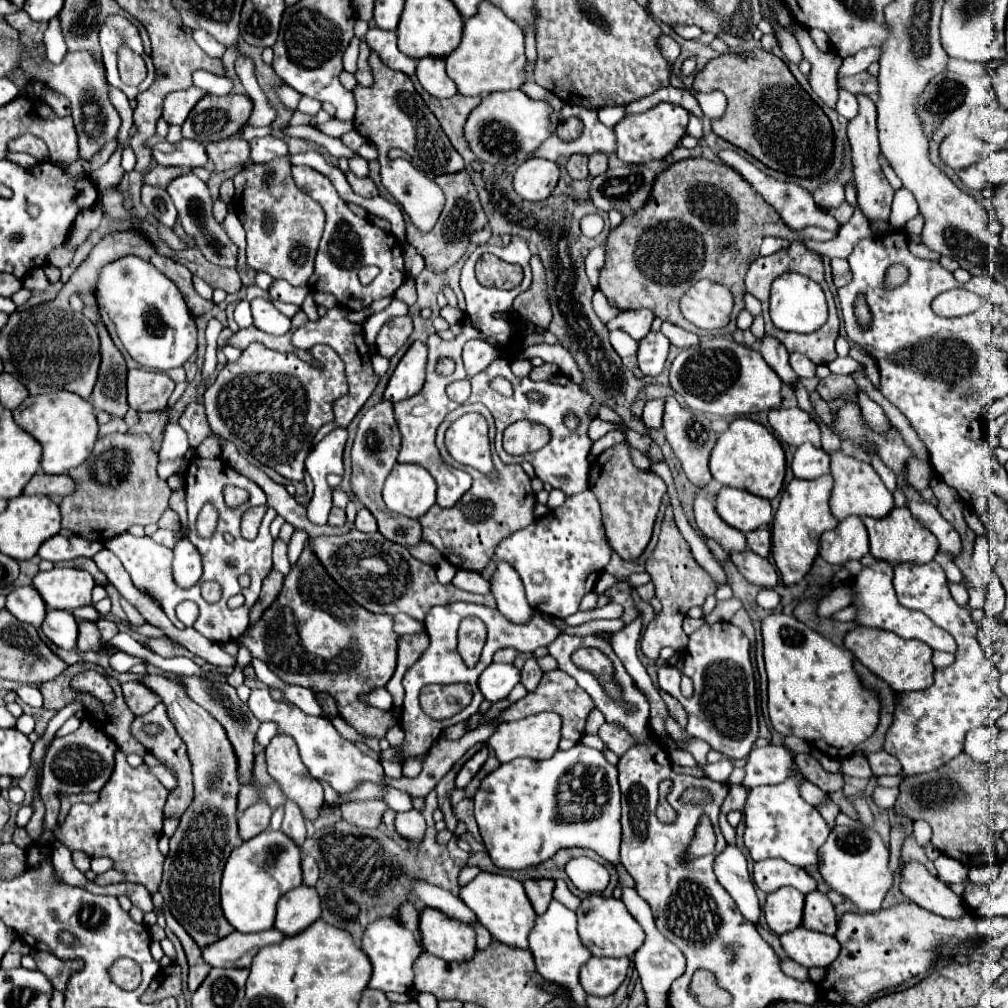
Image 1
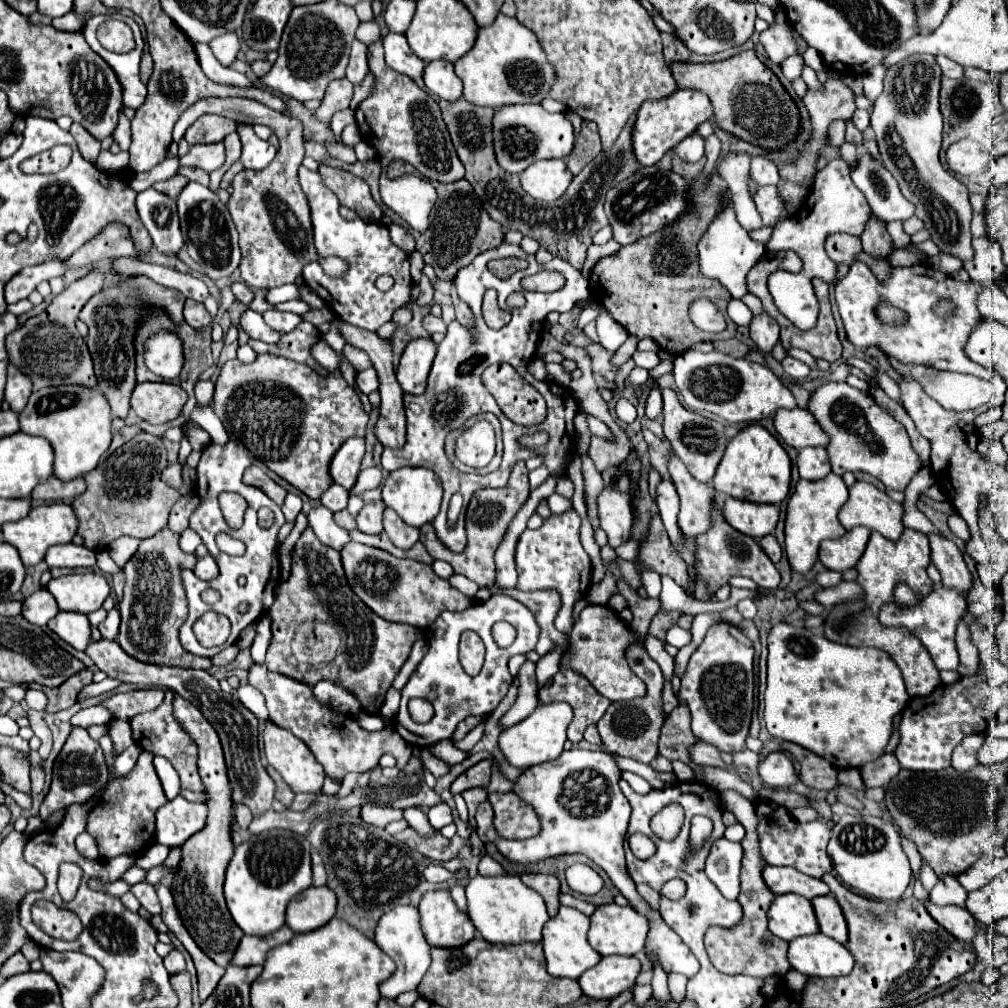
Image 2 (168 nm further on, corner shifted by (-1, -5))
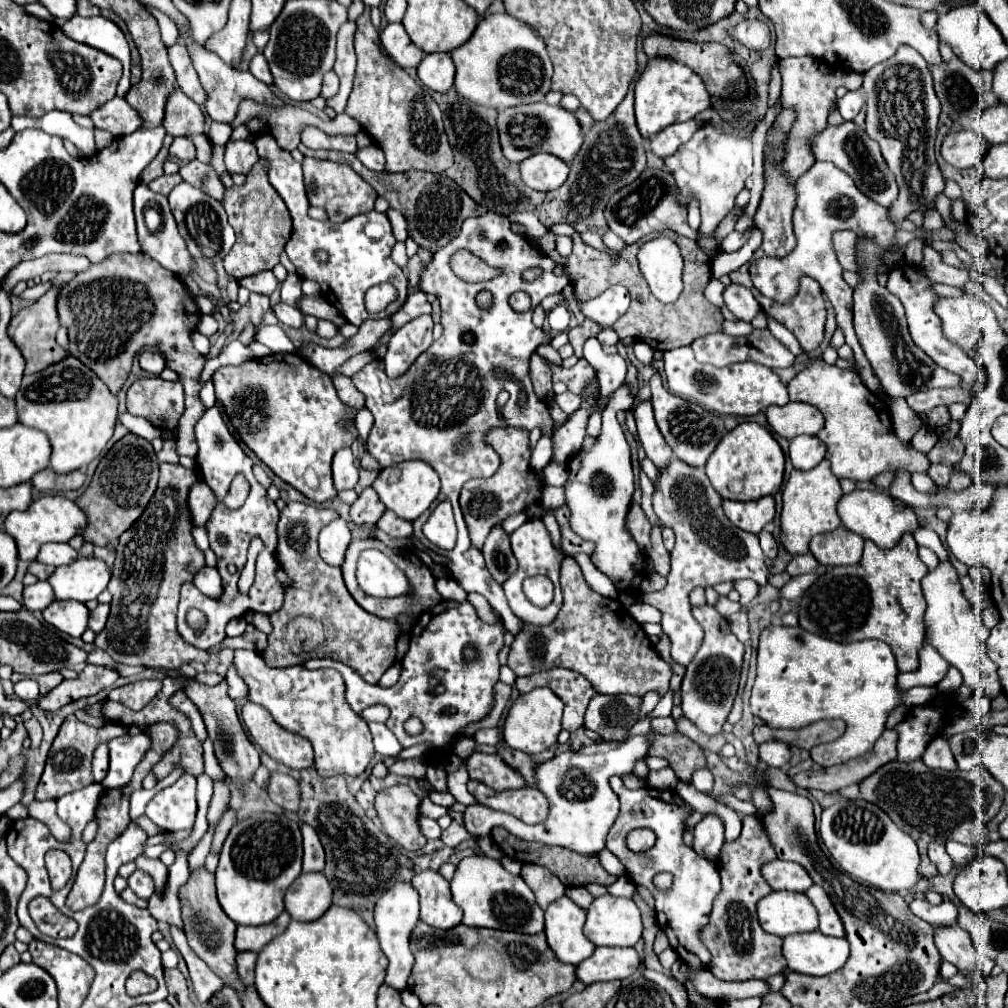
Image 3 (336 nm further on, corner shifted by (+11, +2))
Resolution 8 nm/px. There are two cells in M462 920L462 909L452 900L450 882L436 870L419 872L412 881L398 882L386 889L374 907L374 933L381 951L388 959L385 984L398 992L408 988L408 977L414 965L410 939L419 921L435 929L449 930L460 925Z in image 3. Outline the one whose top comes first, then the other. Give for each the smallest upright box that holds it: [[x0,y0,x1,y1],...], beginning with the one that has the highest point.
[[410,871,462,930],[374,882,419,992]]

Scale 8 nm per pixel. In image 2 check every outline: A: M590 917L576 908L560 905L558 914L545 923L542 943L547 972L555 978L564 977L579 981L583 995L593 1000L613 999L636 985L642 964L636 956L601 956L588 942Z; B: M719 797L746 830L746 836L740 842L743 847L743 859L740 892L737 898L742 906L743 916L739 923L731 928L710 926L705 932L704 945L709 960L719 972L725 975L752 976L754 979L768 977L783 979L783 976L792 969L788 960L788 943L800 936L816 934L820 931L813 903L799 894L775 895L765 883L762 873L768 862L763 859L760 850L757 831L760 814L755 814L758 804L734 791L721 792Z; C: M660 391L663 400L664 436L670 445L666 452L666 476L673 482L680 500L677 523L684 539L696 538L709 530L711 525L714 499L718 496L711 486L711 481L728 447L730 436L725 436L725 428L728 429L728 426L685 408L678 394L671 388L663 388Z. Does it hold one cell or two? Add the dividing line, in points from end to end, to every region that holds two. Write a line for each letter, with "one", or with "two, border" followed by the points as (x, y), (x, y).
A: two, border (602, 957), (589, 969), (578, 979)
B: two, border (776, 895), (766, 911), (767, 927), (775, 935), (788, 942)
C: two, border (671, 448), (671, 451), (695, 478), (710, 484)

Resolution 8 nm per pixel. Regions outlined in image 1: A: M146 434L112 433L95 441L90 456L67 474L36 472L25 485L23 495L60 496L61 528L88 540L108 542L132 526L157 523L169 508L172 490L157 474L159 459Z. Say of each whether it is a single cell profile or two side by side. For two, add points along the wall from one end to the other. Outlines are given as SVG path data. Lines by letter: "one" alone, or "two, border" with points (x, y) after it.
A: two, border (66, 474), (74, 483), (74, 490), (62, 498)

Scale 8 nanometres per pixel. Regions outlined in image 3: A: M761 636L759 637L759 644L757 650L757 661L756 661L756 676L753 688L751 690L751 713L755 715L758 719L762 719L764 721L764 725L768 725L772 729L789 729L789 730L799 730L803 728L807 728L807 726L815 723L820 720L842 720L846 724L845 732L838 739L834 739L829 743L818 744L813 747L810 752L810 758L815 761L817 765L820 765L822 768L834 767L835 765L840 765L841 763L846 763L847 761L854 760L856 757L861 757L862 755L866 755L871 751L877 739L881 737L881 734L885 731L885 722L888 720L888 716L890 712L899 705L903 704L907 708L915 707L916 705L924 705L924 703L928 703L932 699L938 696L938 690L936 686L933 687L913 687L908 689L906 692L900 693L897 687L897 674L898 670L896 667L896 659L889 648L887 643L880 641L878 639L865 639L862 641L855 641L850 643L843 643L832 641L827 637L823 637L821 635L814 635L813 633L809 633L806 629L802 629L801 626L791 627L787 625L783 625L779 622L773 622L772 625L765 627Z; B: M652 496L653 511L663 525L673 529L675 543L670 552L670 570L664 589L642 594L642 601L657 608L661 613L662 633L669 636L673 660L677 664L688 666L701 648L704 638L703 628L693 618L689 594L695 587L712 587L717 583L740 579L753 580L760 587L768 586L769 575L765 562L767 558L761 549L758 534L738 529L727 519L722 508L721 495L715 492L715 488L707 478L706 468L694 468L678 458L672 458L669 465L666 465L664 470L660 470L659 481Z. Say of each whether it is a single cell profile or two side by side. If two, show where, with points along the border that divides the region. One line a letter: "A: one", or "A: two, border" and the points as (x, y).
A: one
B: one

